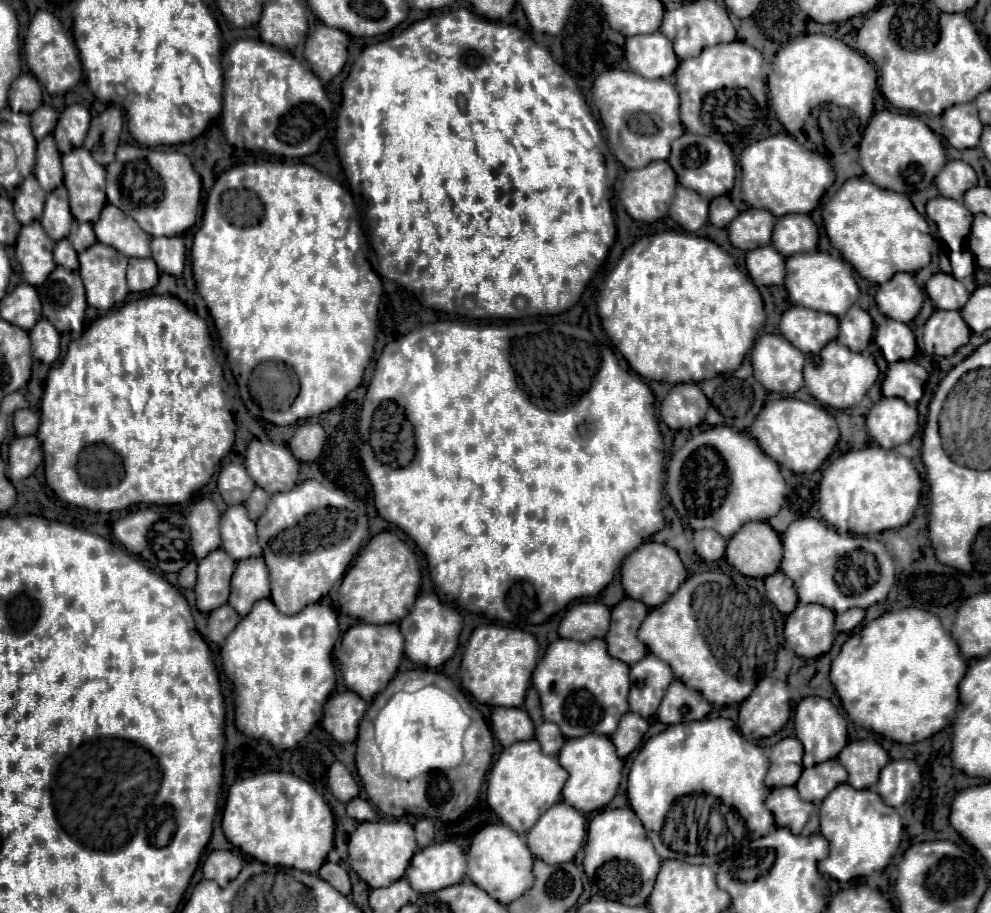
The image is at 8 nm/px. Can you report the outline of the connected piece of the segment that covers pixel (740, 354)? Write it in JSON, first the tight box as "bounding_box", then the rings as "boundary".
{"bounding_box":[598,231,765,384],"boundary":[[[676,231],[660,232],[650,236],[643,236],[641,240],[637,240],[631,248],[625,250],[625,254],[621,256],[621,260],[617,262],[617,268],[609,274],[609,278],[605,280],[605,288],[600,291],[598,299],[598,314],[607,332],[607,336],[611,338],[611,344],[617,351],[623,354],[625,360],[629,362],[629,366],[641,374],[647,380],[657,380],[657,382],[669,382],[669,384],[679,384],[679,382],[701,382],[725,372],[733,372],[741,366],[745,354],[753,348],[755,336],[759,334],[759,330],[763,328],[765,322],[765,310],[763,310],[763,300],[759,290],[755,288],[753,280],[748,274],[737,268],[735,260],[721,250],[721,247],[715,244],[709,238],[701,238],[692,233],[680,233]]]}

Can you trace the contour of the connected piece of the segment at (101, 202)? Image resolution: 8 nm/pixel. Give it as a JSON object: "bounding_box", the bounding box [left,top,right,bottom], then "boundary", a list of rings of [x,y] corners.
{"bounding_box":[62,148,107,222],"boundary":[[[73,148],[73,152],[62,156],[62,168],[64,186],[69,190],[69,206],[73,216],[79,222],[97,222],[101,208],[107,204],[105,167],[93,160],[93,156],[85,152],[85,148]]]}

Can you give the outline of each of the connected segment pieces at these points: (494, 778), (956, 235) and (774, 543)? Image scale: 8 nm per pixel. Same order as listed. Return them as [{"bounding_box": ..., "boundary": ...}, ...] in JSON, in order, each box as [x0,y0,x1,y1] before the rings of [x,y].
[{"bounding_box":[487,738,569,836],"boundary":[[[535,738],[515,742],[501,752],[499,760],[491,768],[487,780],[487,804],[493,812],[497,812],[503,824],[513,828],[519,836],[525,836],[539,816],[561,800],[561,788],[565,786],[567,778],[569,774],[565,768],[561,768],[555,756],[543,754]]]},{"bounding_box":[927,196,973,252],"boundary":[[[937,196],[927,202],[927,216],[937,224],[939,238],[949,246],[951,252],[959,246],[967,246],[973,214],[961,204],[961,200]]]},{"bounding_box":[727,522,781,578],"boundary":[[[749,522],[727,542],[727,562],[743,576],[763,578],[779,570],[781,538],[767,522]]]}]

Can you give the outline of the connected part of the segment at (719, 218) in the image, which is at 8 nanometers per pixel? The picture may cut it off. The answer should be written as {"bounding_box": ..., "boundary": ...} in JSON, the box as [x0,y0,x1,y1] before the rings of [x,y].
{"bounding_box":[709,196,737,228],"boundary":[[[719,196],[717,200],[711,200],[709,204],[709,222],[717,228],[727,228],[729,222],[737,216],[737,208],[731,204],[727,196]]]}

